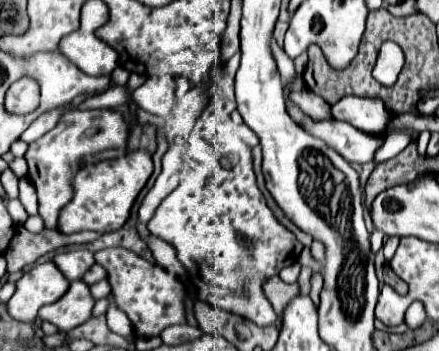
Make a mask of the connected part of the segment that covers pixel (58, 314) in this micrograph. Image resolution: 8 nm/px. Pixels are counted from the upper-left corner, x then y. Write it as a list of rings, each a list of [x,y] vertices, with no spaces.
[[[75,280],[75,282],[71,282],[71,286],[63,298],[59,298],[57,302],[47,304],[39,310],[39,318],[55,324],[61,332],[69,332],[91,318],[93,304],[95,304],[95,300],[89,292],[89,286],[81,280]]]

